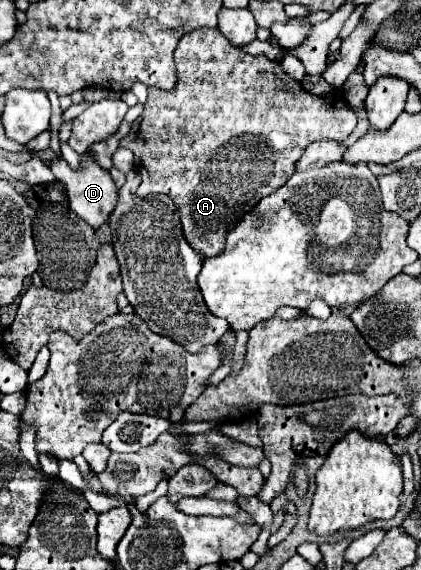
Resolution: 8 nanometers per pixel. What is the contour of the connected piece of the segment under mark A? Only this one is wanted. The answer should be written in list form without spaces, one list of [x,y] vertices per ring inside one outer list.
[[[203,26],[203,28],[197,28],[189,34],[185,34],[181,40],[179,40],[179,46],[175,50],[175,64],[177,64],[177,88],[173,88],[173,92],[165,92],[161,88],[149,88],[149,98],[145,102],[145,108],[141,112],[141,116],[133,122],[131,126],[131,132],[119,142],[123,148],[129,148],[133,154],[135,154],[135,170],[139,172],[139,176],[143,178],[137,194],[141,198],[145,198],[147,194],[167,194],[175,206],[177,206],[177,212],[181,216],[181,224],[183,224],[183,234],[185,234],[185,240],[189,242],[189,246],[201,256],[201,260],[207,260],[207,258],[213,258],[217,256],[217,252],[221,252],[225,248],[225,236],[227,232],[231,232],[235,228],[235,224],[239,224],[239,220],[249,212],[253,210],[253,206],[273,194],[277,188],[281,188],[295,172],[295,162],[301,158],[303,150],[315,142],[315,140],[345,140],[353,130],[355,130],[355,124],[357,124],[357,116],[353,110],[347,108],[347,102],[341,98],[341,94],[333,94],[333,96],[327,96],[327,98],[319,98],[319,96],[313,96],[309,94],[297,80],[289,80],[287,74],[283,72],[281,64],[277,62],[271,62],[269,58],[265,56],[251,56],[247,52],[241,52],[239,48],[233,48],[225,36],[221,36],[221,32],[217,28],[209,28],[209,26]]]

